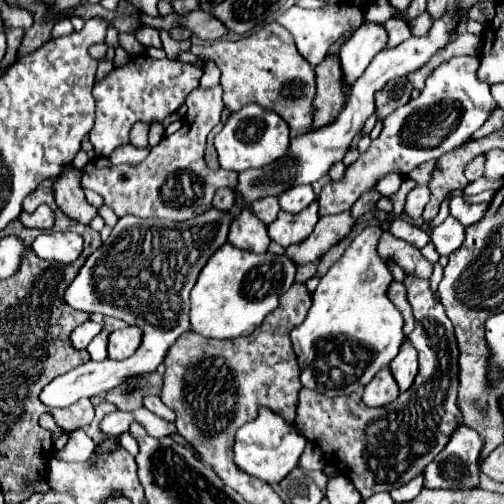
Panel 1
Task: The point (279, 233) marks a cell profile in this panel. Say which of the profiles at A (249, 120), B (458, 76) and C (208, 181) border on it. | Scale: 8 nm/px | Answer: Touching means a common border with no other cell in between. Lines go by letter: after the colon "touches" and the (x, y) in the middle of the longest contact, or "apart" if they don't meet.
A: apart
B: touches (317, 209)
C: apart

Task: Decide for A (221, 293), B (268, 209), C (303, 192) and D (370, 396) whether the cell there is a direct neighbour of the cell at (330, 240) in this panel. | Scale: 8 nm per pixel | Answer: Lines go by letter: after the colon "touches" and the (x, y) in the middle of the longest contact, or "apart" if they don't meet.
A: touches (290, 258)
B: apart
C: apart
D: apart

